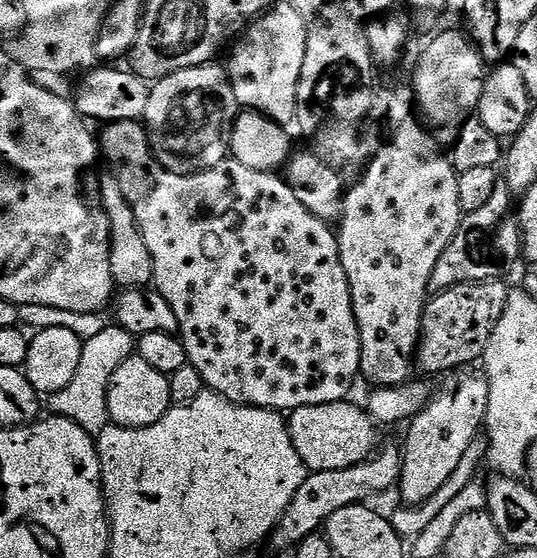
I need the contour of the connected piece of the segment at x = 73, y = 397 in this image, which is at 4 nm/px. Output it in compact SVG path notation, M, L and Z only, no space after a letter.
M110 325L101 334L82 344L82 355L78 364L78 373L62 391L49 396L49 412L53 416L64 417L77 422L83 430L92 436L99 436L110 423L109 415L109 381L122 362L135 352L136 339L132 333L117 325Z

